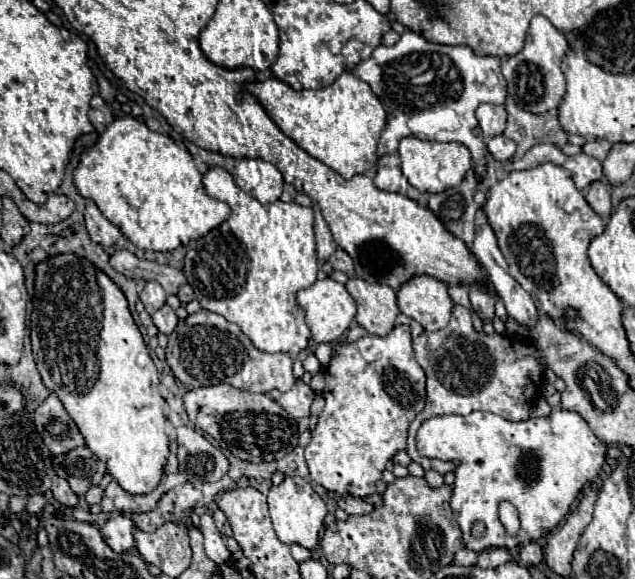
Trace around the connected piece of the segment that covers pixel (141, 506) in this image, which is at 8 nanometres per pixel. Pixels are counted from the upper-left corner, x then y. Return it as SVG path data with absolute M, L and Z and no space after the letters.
M110 482L108 488L104 490L100 508L102 512L148 512L154 510L158 500L162 496L162 484L152 492L152 494L144 494L144 496L132 496L128 492L124 492L116 482Z

